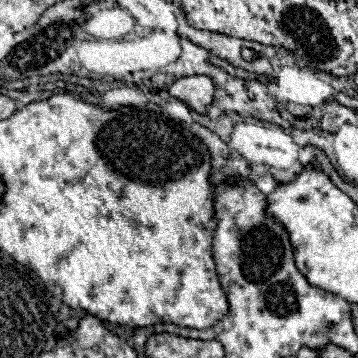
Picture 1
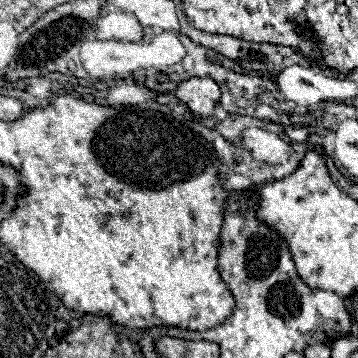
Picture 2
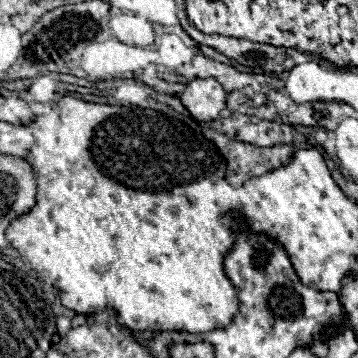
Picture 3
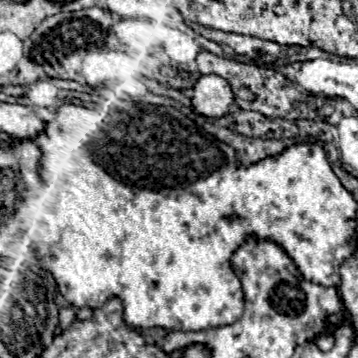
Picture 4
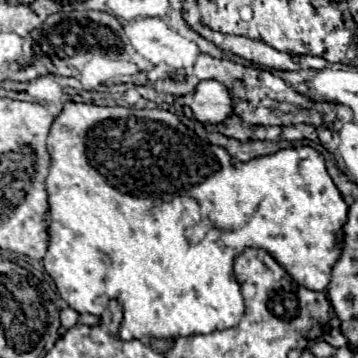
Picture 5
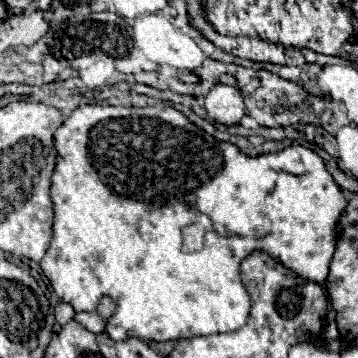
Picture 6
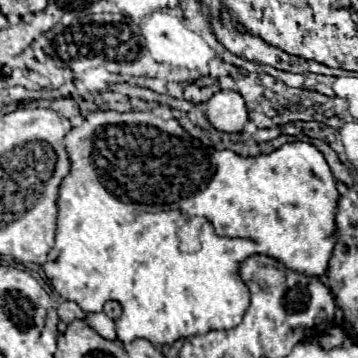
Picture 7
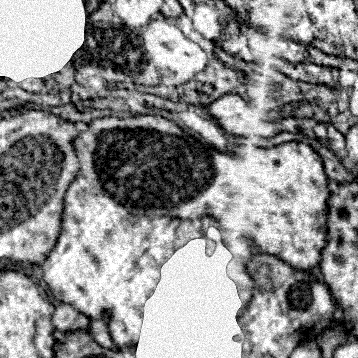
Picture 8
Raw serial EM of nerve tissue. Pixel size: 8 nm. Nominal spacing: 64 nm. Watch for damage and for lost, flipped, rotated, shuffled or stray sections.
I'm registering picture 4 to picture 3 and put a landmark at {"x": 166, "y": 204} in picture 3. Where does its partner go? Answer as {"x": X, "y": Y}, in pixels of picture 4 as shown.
{"x": 168, "y": 199}

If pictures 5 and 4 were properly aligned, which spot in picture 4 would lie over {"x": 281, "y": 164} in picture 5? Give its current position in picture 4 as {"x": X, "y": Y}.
{"x": 284, "y": 159}

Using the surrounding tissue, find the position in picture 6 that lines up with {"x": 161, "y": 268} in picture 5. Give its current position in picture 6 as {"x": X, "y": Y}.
{"x": 157, "y": 269}

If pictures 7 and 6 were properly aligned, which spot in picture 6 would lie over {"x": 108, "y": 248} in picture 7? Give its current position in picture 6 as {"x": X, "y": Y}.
{"x": 104, "y": 246}

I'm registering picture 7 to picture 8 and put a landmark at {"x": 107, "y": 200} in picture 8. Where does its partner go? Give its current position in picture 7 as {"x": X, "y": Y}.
{"x": 108, "y": 198}

